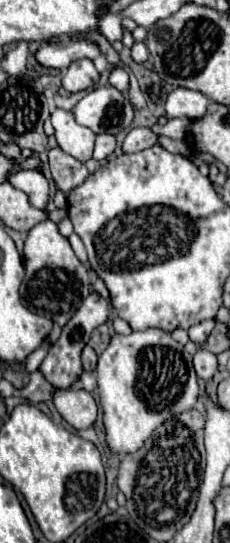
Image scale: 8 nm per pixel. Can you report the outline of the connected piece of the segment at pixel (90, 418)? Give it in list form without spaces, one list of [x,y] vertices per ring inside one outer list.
[[[54,390],[52,402],[58,410],[58,414],[74,428],[74,430],[86,430],[92,428],[98,416],[98,406],[90,392],[84,390]]]

